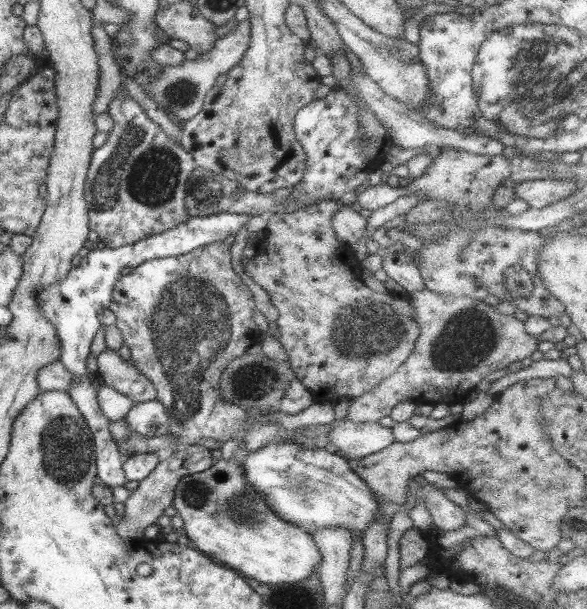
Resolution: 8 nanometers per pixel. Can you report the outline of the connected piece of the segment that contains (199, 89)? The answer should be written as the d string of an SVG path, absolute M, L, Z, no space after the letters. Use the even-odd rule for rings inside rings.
M246 19L236 24L226 35L218 38L212 50L200 53L196 60L184 60L184 63L178 66L162 67L158 77L153 78L151 84L154 102L165 112L167 109L170 110L172 117L176 116L180 122L196 116L203 107L209 88L215 85L216 78L222 74L228 74L240 63L244 53L248 50L250 37L251 22Z

